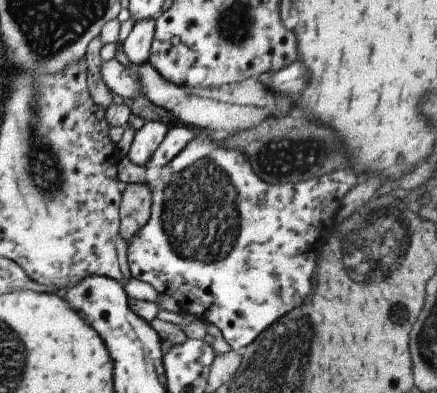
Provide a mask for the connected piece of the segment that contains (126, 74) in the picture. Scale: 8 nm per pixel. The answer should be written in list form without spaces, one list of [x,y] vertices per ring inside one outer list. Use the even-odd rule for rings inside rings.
[[[116,59],[103,61],[101,64],[101,78],[107,84],[107,87],[129,103],[143,95],[143,86],[141,80],[137,78],[137,72],[134,68],[127,69]],[[141,90],[141,94],[139,91]]]

